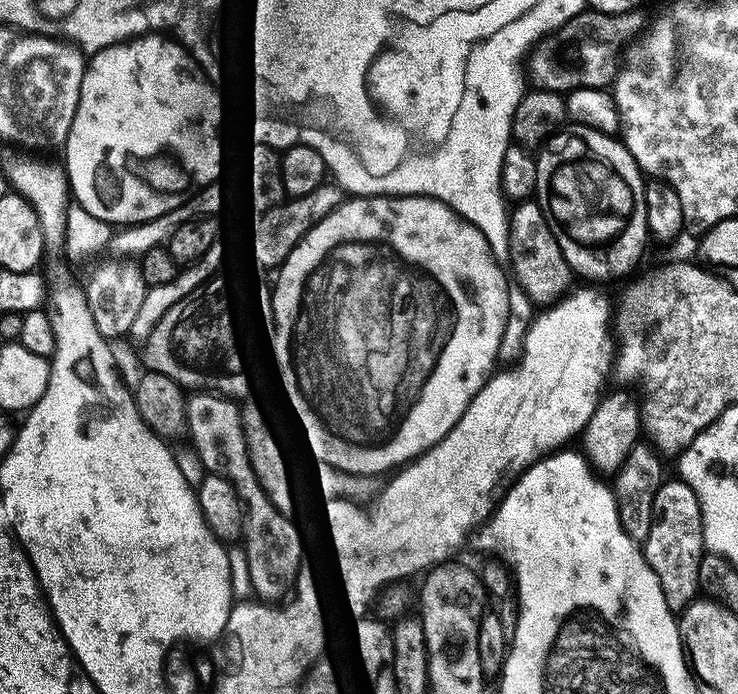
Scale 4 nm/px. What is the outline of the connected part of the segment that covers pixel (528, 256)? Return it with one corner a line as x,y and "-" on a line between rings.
521,199
511,211
510,242
512,250
516,252
516,272
521,284
529,296
540,303
540,306
551,306
573,287
574,271
566,262
564,244
556,237
557,229
545,205
535,204
534,200

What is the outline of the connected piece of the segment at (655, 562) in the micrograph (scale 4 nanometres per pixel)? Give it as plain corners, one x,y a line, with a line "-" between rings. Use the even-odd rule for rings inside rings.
665,479
658,494
654,494
650,534
642,541
642,547
646,562
650,562
650,570
658,574
662,594
666,594
666,606
670,606
670,610
677,614
683,612
701,591
698,566
706,554
698,498
683,480

